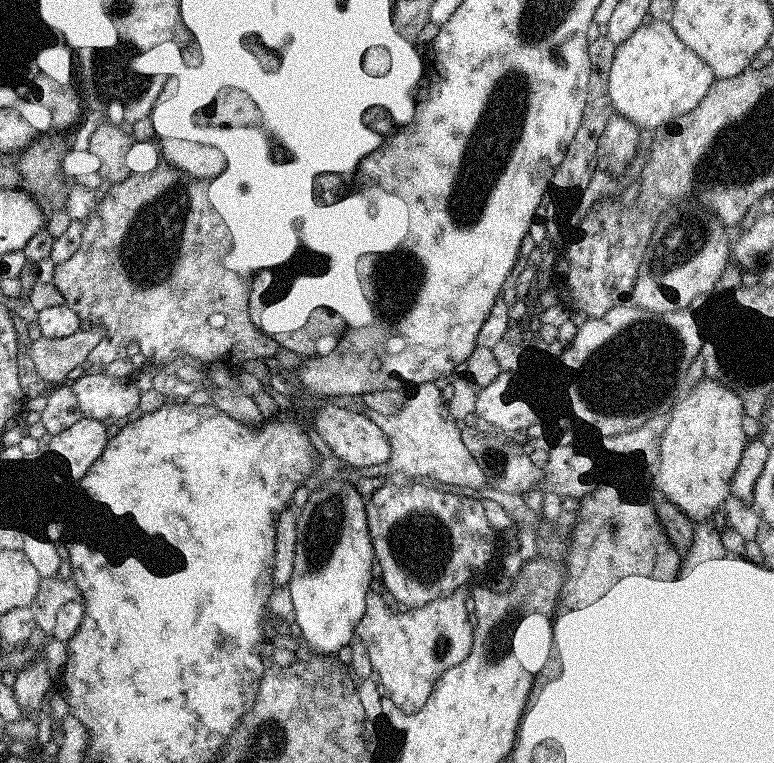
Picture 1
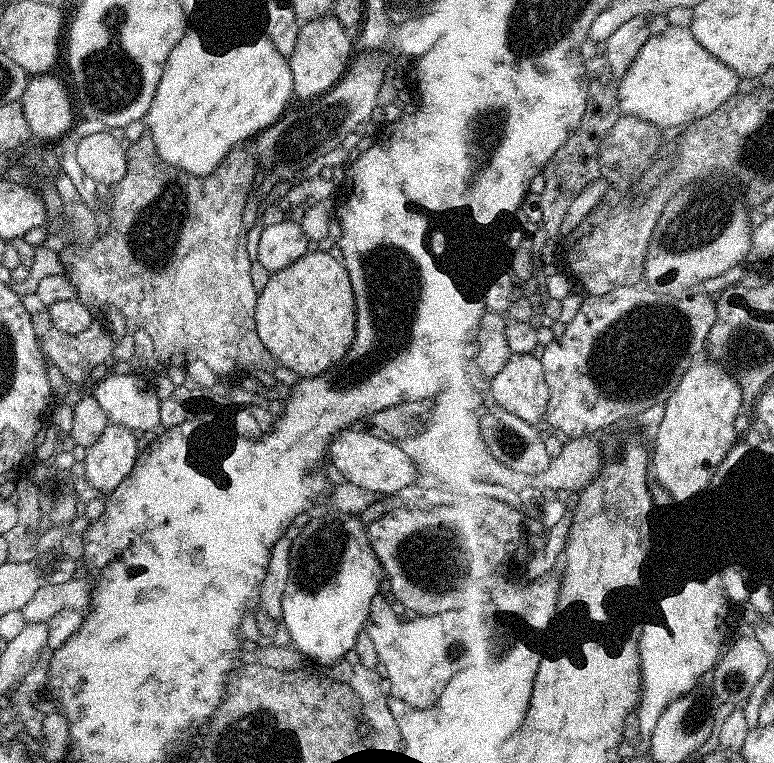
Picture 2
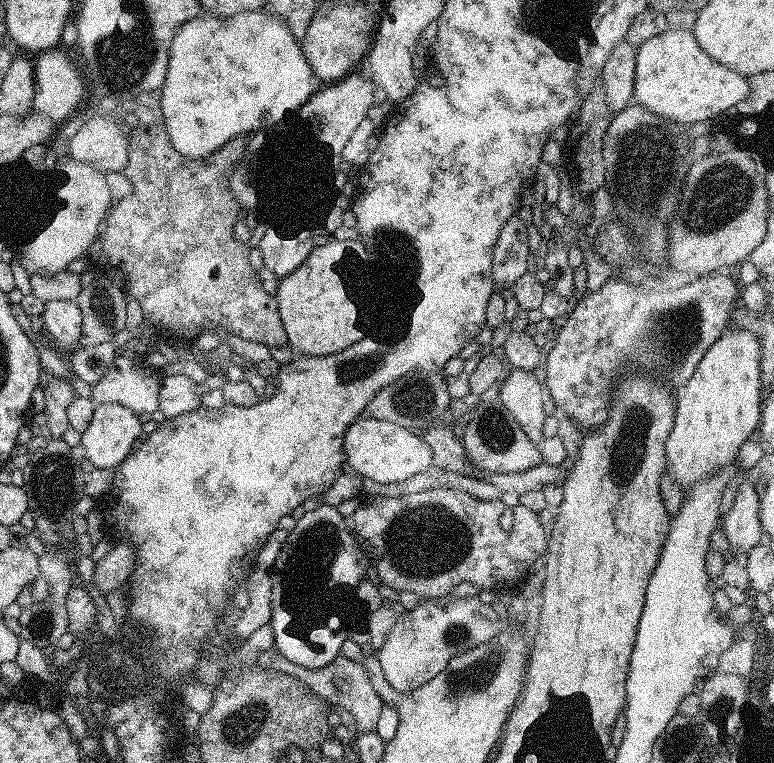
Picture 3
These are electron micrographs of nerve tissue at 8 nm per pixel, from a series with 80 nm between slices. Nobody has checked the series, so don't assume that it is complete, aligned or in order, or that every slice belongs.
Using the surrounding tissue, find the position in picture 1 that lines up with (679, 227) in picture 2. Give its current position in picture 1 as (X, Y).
(670, 233)

